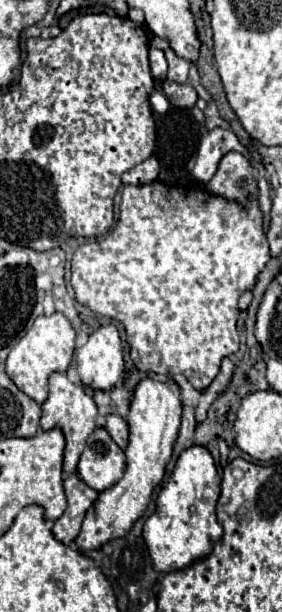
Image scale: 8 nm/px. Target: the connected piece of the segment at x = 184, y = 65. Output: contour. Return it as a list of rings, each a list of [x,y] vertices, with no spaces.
[[[171,49],[165,51],[165,59],[167,59],[167,63],[169,63],[169,73],[167,73],[167,77],[169,77],[171,81],[175,81],[175,83],[187,83],[187,73],[189,73],[189,67],[191,67],[191,65],[189,65],[185,59],[177,57]]]

